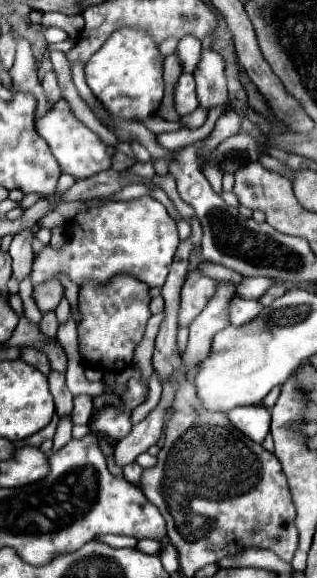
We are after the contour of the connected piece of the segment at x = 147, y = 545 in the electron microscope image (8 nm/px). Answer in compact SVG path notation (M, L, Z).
M153 539L138 540L136 549L147 554L158 554L161 550L161 542Z

